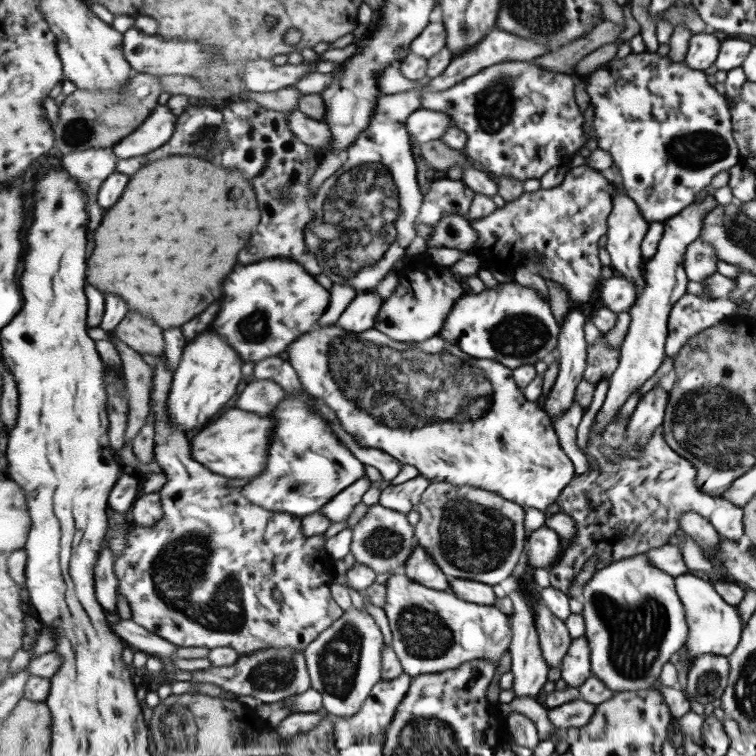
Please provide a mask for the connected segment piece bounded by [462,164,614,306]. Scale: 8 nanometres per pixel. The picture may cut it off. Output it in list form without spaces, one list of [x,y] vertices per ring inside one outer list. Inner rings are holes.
[[[586,164],[576,166],[575,169],[567,170],[563,182],[552,189],[524,192],[517,200],[498,208],[485,218],[468,218],[479,233],[479,240],[472,250],[463,250],[462,255],[477,255],[484,262],[483,268],[486,270],[506,270],[510,276],[515,268],[525,266],[543,280],[556,280],[563,290],[568,290],[573,305],[583,306],[593,298],[593,294],[601,290],[607,273],[607,267],[599,260],[599,247],[600,240],[605,238],[609,230],[608,218],[614,207],[613,190],[612,183],[601,174],[600,169]],[[531,251],[540,255],[539,262],[533,263],[531,259],[526,259]]]

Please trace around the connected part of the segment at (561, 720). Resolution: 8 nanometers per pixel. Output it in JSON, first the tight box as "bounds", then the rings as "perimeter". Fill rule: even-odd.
{"bounds":[548,699,598,735],"perimeter":[[[583,699],[575,700],[557,708],[548,709],[548,715],[556,730],[559,730],[560,735],[563,735],[567,728],[571,728],[571,726],[578,729],[587,726],[595,716],[597,707],[598,705]]]}

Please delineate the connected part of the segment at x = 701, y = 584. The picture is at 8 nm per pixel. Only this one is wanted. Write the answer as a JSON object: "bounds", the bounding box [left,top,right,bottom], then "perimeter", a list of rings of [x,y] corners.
{"bounds":[677,573,741,715],"perimeter":[[[685,573],[677,576],[677,590],[681,595],[681,600],[684,601],[685,607],[685,620],[687,620],[687,626],[689,626],[689,638],[685,642],[685,649],[687,650],[687,657],[685,658],[685,664],[677,665],[677,678],[678,688],[684,694],[690,705],[690,710],[697,712],[697,714],[703,715],[703,705],[699,702],[695,702],[691,696],[686,694],[686,678],[689,671],[689,661],[696,656],[702,654],[715,654],[717,656],[730,657],[736,651],[736,648],[741,642],[741,615],[739,609],[735,605],[727,604],[715,590],[713,581],[703,580],[703,578],[697,577],[691,573]]]}

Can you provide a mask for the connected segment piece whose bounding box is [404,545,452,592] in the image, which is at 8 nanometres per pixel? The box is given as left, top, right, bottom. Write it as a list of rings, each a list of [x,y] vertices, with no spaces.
[[[417,546],[417,550],[413,552],[413,556],[409,558],[409,562],[405,565],[404,574],[412,577],[419,584],[428,585],[429,588],[452,592],[449,577],[423,546]]]

